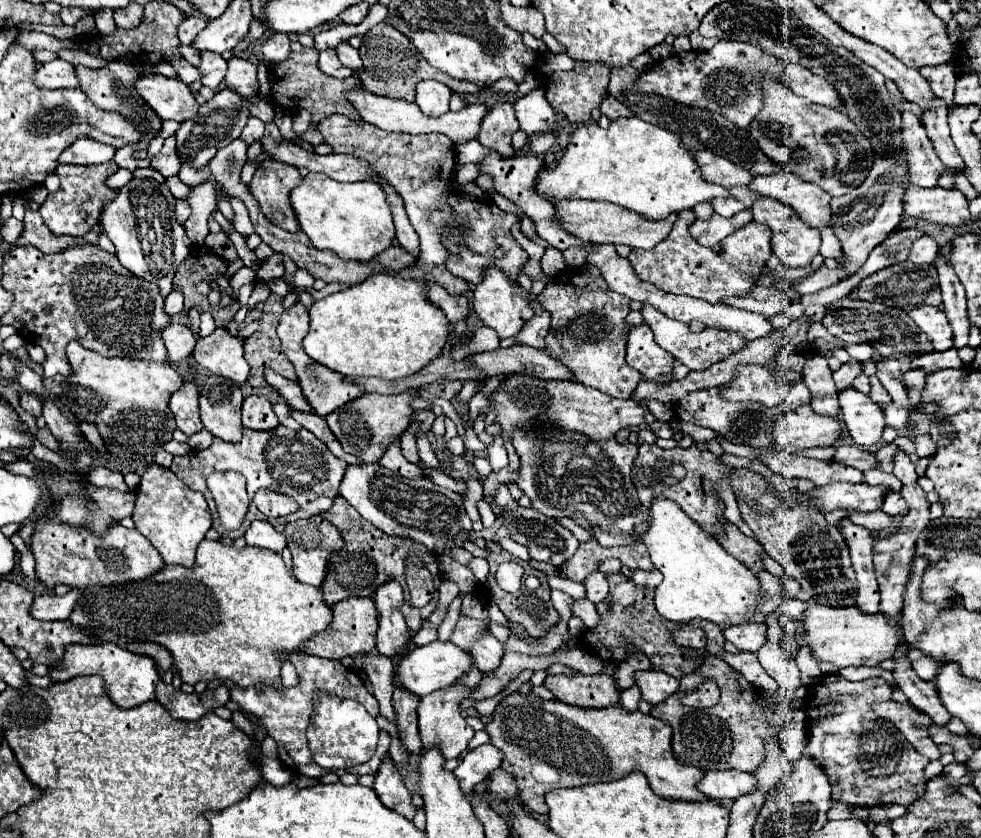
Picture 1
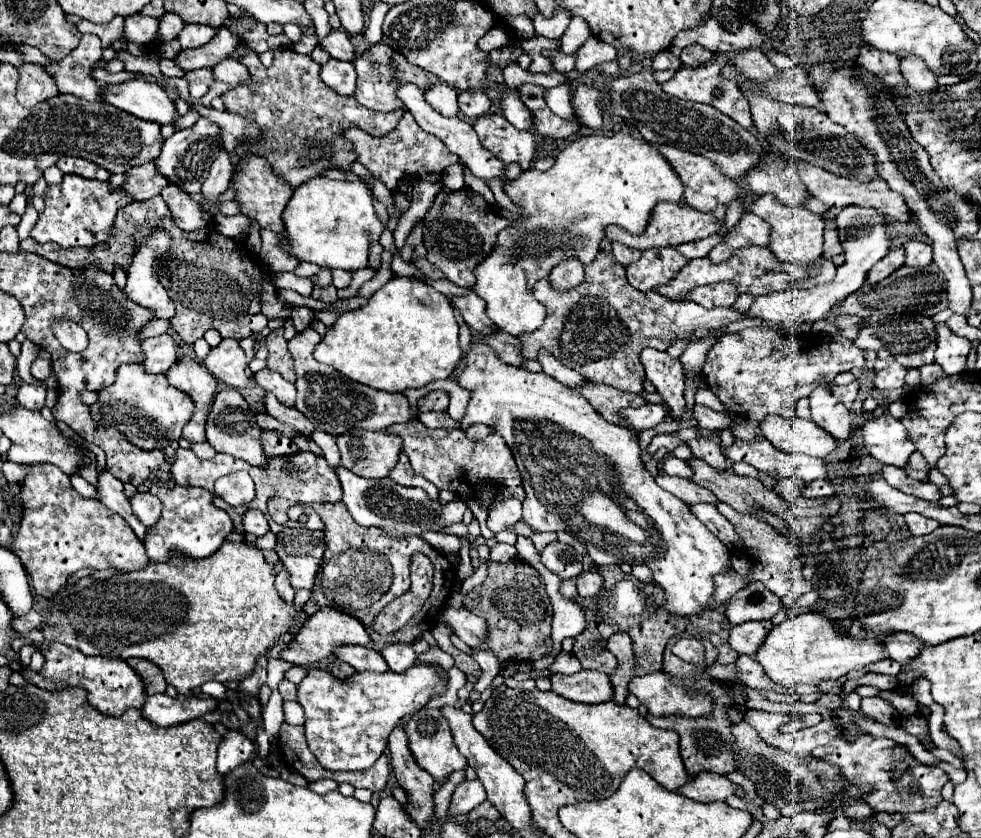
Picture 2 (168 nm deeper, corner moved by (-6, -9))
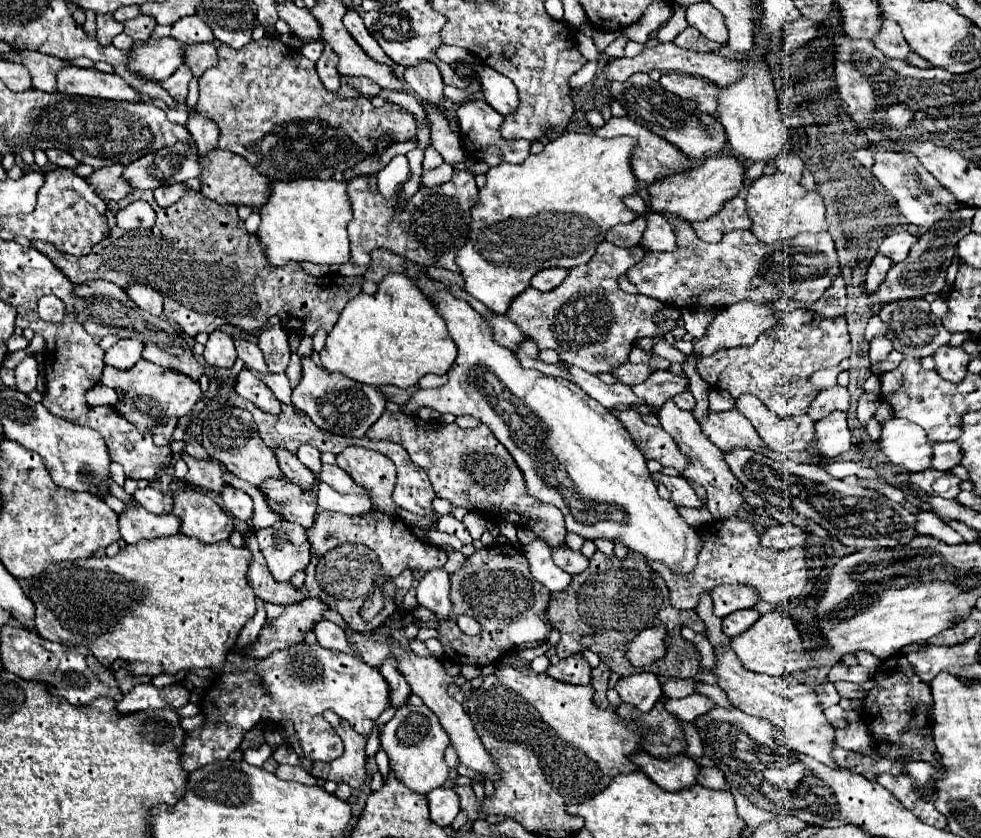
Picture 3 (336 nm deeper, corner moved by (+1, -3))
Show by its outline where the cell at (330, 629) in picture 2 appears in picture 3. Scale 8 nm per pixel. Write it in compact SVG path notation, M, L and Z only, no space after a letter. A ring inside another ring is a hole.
M307 598L299 604L287 606L285 612L261 630L257 646L253 646L253 658L267 658L277 650L285 650L305 640L307 632L315 628L327 614L329 606L317 598Z

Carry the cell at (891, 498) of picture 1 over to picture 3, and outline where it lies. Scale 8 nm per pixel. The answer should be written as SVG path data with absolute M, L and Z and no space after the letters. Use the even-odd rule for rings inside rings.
M921 510L921 512L917 514L915 530L917 530L919 534L929 534L929 536L941 538L943 542L949 542L949 544L965 542L965 540L963 540L951 526L947 526L937 514L933 514L933 512L925 512L925 510Z

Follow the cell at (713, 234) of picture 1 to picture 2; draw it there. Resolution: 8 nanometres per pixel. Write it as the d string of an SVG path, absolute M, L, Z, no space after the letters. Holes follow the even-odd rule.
M712 234L712 236L704 238L704 240L680 244L680 246L676 246L676 250L678 250L682 256L690 258L690 260L692 260L692 258L704 258L704 256L708 256L708 252L710 252L720 240L722 240L722 234Z

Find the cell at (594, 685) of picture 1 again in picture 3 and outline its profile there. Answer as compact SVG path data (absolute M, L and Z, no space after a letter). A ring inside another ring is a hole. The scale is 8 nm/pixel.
M573 654L569 658L559 660L557 664L549 666L547 676L565 682L565 684L579 684L579 686L589 686L591 684L591 666L581 654Z

